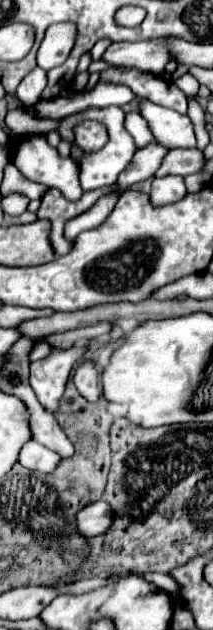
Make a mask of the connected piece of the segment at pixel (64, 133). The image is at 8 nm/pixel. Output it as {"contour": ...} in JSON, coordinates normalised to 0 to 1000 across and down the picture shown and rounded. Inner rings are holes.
{"contour":[[[516,168],[516,171],[423,171],[423,175],[394,175],[394,178],[366,178],[366,181],[338,181],[338,184],[310,184],[282,190],[272,197],[272,213],[291,222],[329,225],[338,229],[338,241],[329,241],[329,251],[366,260],[376,267],[376,295],[385,302],[451,302],[469,295],[526,295],[526,289],[554,286],[554,276],[601,263],[601,257],[620,254],[620,244],[638,241],[638,229],[620,225],[620,216],[582,206],[582,175],[573,171],[545,171],[545,168]],[[404,187],[432,187],[432,190],[460,190],[460,194],[488,197],[516,210],[516,229],[498,229],[488,235],[451,238],[451,241],[394,241],[376,238],[357,229],[347,229],[347,202]]]}

